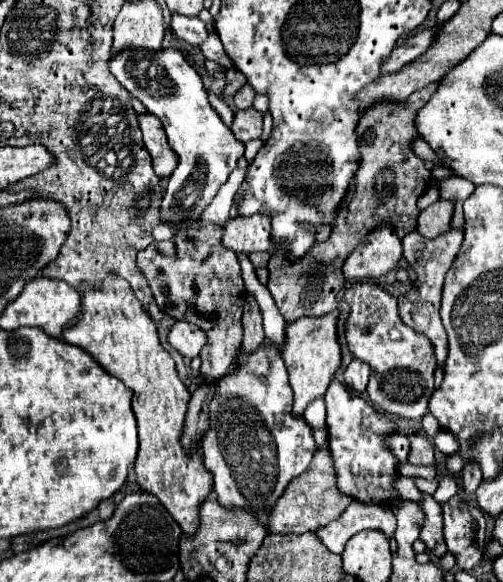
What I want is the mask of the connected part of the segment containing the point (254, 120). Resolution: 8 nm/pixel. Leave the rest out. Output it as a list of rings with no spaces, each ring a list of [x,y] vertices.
[[[254,108],[248,110],[238,110],[234,114],[234,122],[232,122],[232,132],[238,140],[248,142],[252,138],[260,138],[262,134],[262,114]]]

